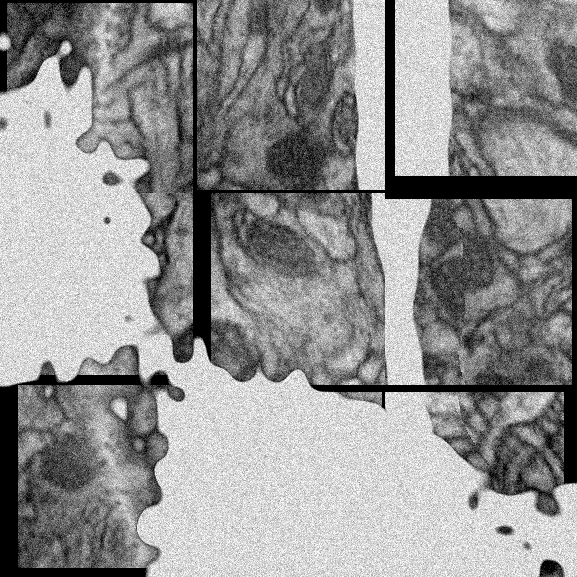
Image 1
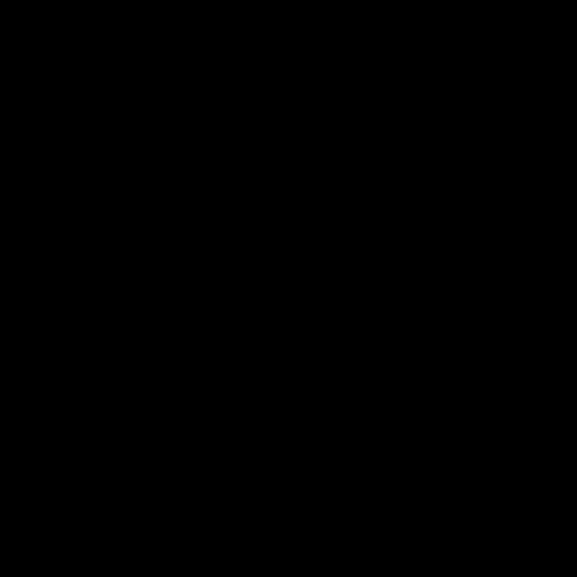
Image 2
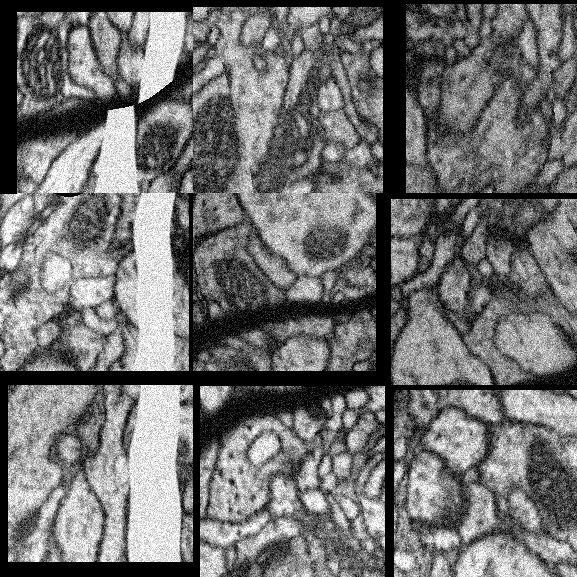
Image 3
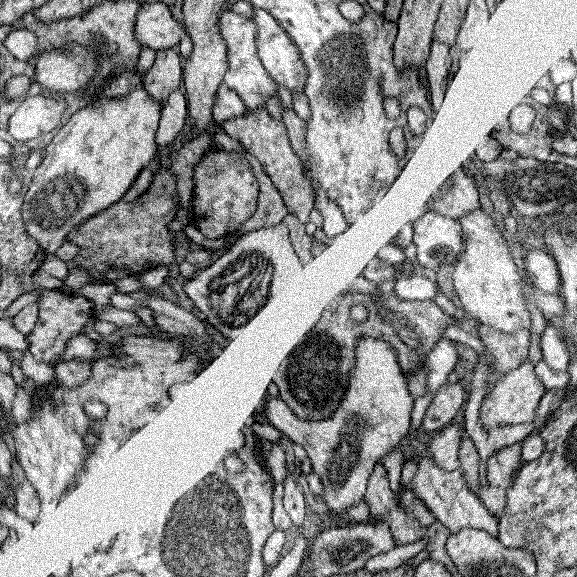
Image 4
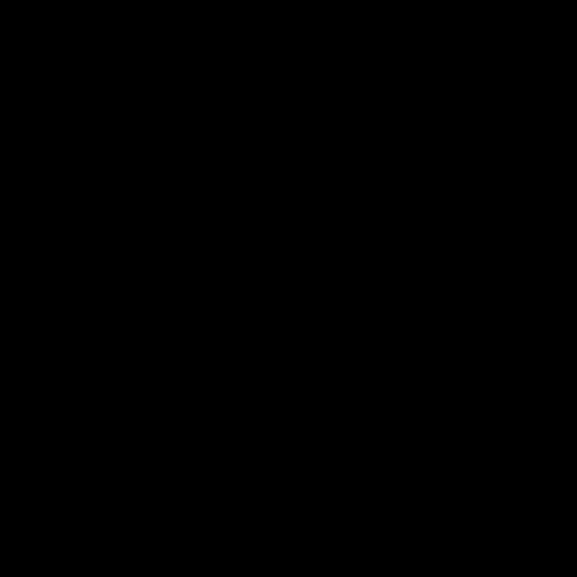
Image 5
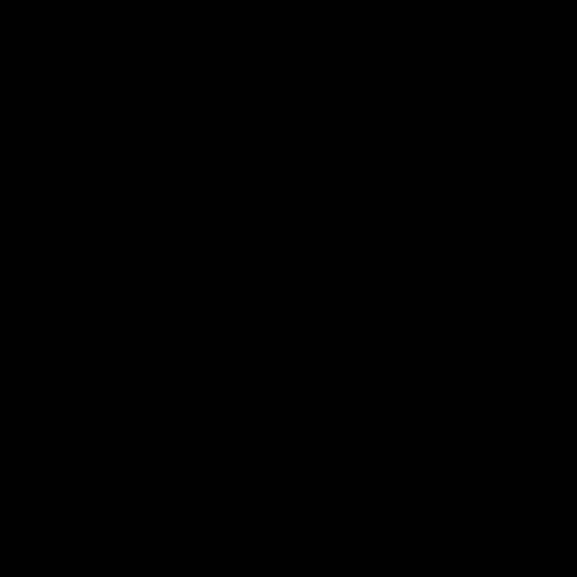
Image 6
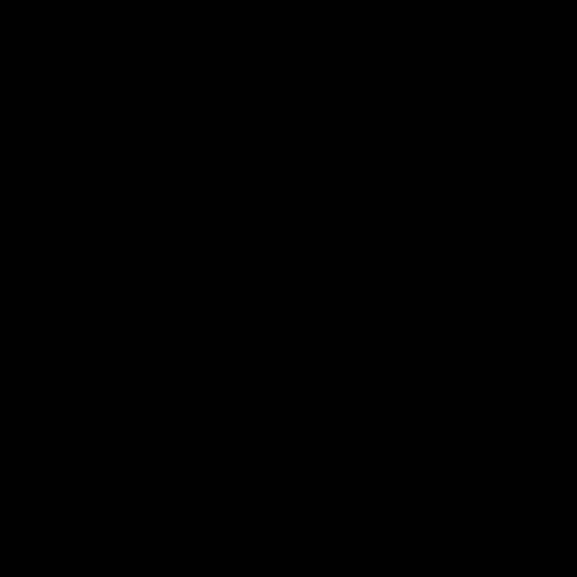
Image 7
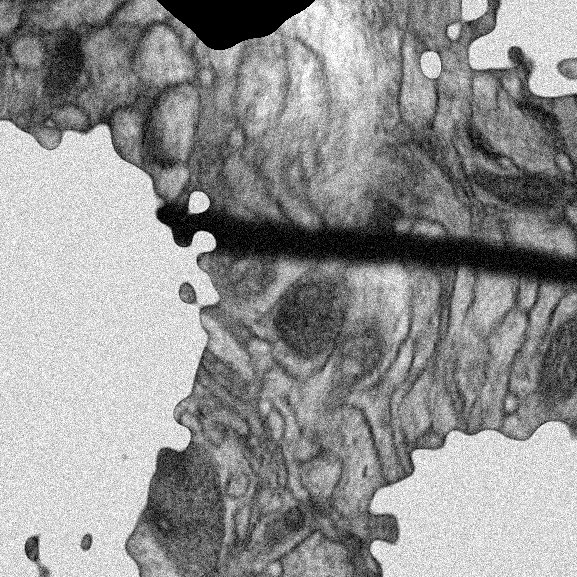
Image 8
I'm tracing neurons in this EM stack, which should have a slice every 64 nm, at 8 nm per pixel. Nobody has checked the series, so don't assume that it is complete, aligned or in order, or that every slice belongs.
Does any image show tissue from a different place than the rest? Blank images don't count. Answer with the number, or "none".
none

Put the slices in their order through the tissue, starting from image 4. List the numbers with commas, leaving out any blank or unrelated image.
4, 8, 3, 1

